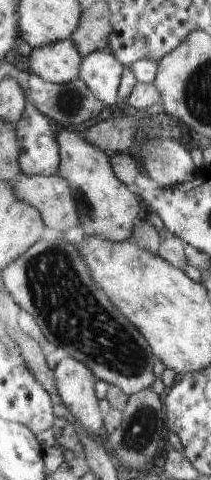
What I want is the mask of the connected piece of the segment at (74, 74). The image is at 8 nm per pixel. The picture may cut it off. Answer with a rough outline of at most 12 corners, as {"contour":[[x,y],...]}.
{"contour":[[70,39],[32,50],[25,68],[65,85],[83,57]]}

